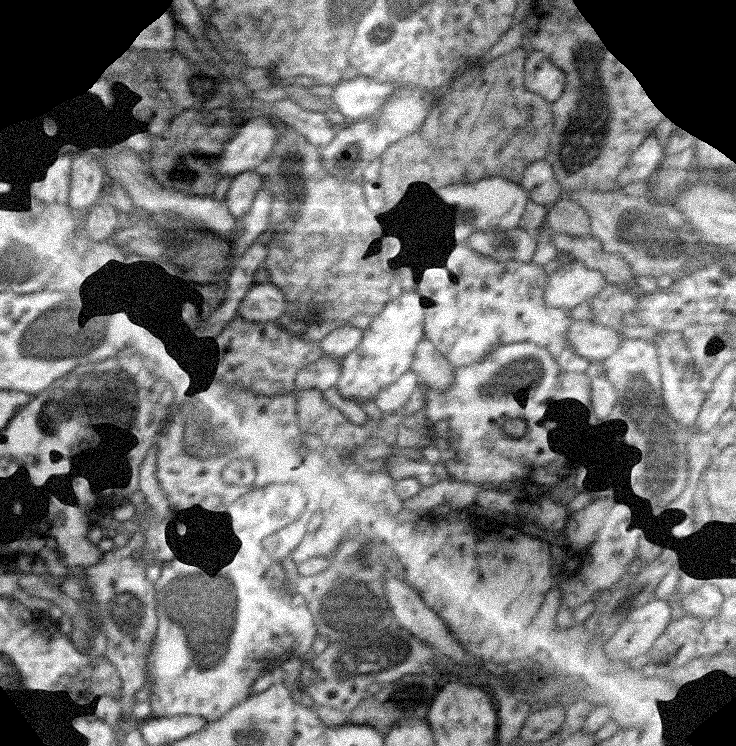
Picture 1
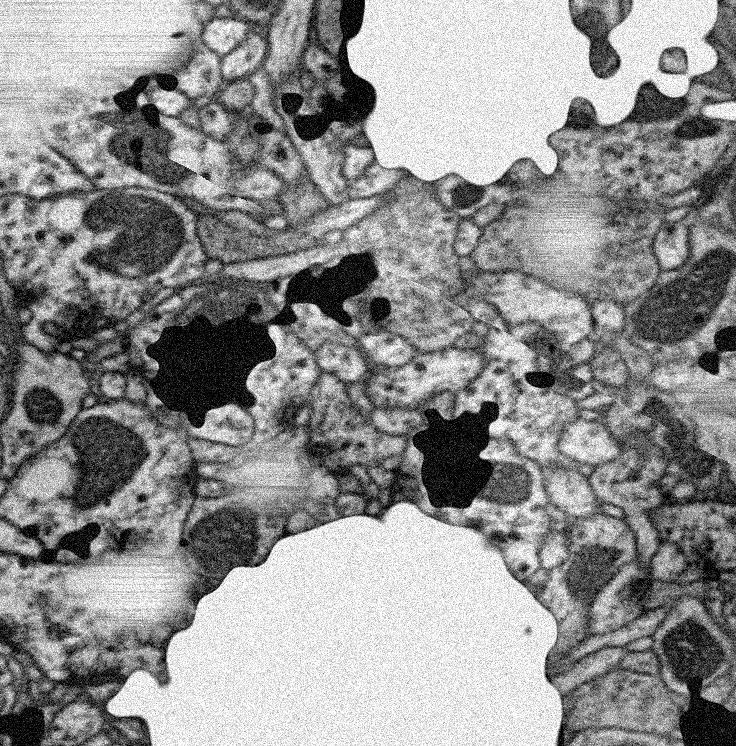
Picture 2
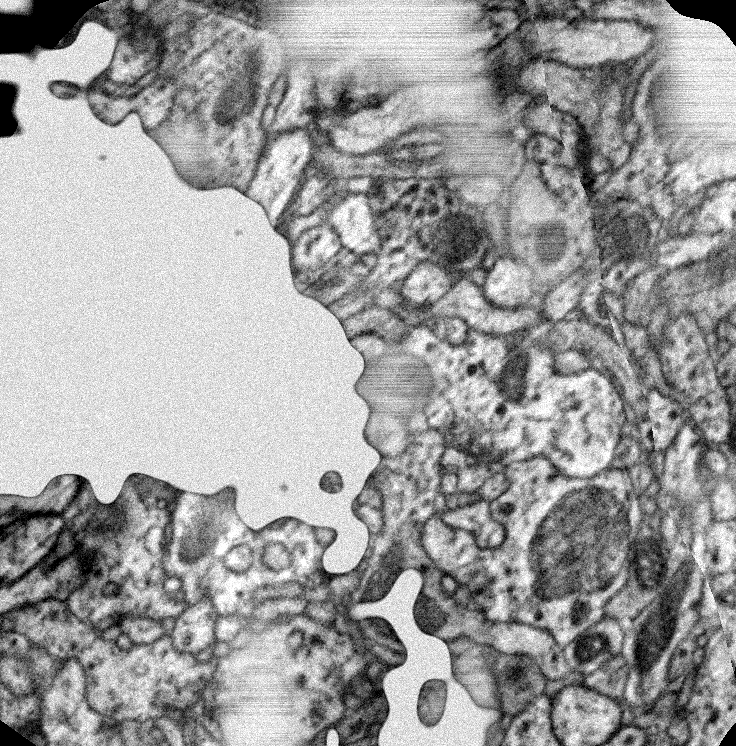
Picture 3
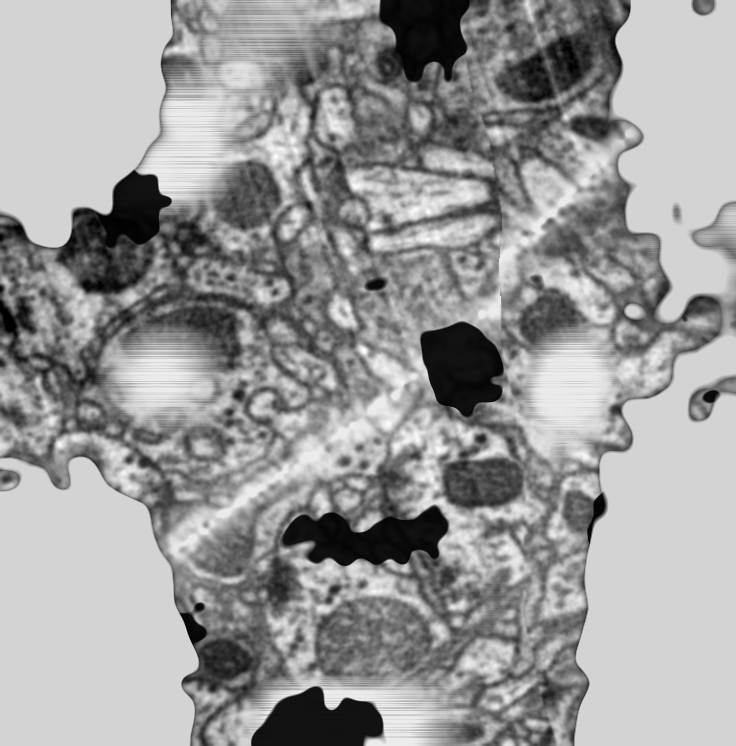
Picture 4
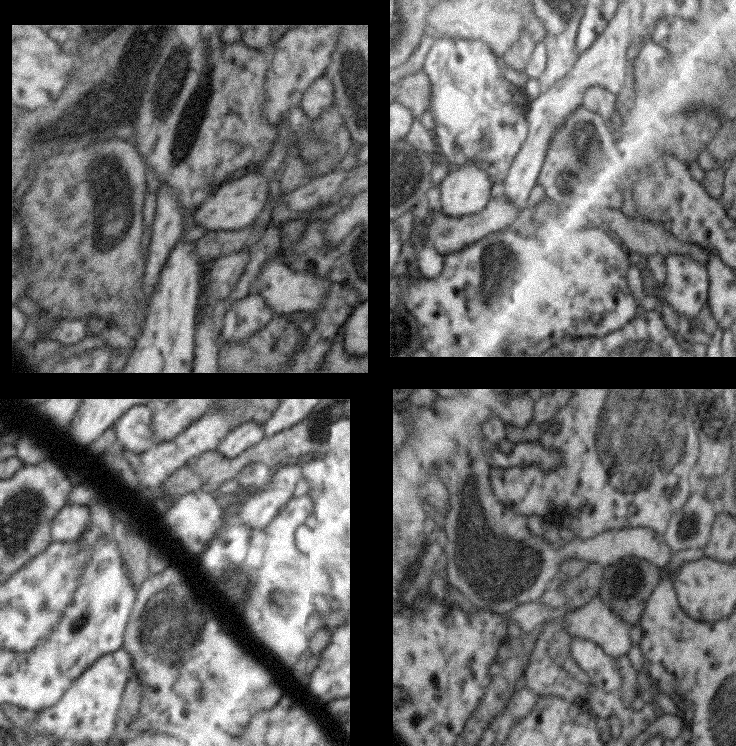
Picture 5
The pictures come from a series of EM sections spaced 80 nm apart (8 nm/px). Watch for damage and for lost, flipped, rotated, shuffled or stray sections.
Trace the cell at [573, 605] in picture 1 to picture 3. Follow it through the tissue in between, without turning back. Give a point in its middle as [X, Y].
[659, 422]

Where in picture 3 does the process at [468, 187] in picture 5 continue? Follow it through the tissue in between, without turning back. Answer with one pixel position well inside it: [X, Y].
[509, 283]

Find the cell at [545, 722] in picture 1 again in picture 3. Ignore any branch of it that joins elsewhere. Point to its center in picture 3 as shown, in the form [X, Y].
[611, 680]

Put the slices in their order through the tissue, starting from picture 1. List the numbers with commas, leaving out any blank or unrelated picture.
1, 2, 4, 5, 3

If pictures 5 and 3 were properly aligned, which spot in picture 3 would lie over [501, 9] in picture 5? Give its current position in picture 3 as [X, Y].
[607, 92]

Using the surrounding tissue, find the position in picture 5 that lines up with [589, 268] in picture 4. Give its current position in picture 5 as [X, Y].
[333, 202]

